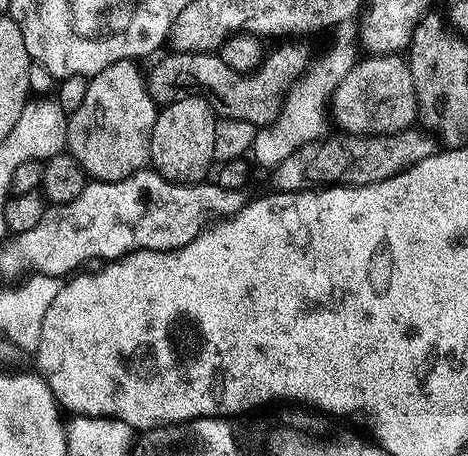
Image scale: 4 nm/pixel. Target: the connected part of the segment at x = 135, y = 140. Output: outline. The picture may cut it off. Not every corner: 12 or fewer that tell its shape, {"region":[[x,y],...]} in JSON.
{"region":[[131,59],[89,79],[68,154],[114,183],[149,163],[159,107]]}

